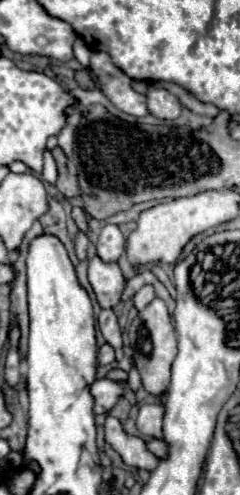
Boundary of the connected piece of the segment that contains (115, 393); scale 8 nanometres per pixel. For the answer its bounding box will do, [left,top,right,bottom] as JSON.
[92,379,124,415]

